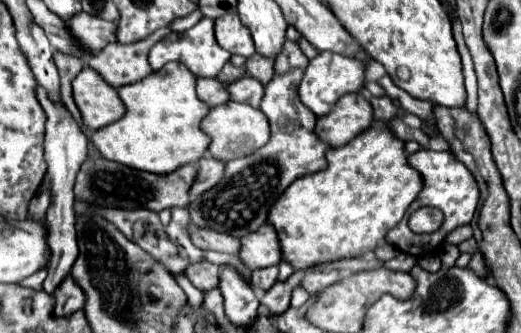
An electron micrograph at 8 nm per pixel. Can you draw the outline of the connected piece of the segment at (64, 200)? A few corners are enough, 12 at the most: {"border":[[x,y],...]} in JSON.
{"border":[[45,100],[43,186],[53,294],[77,260],[73,184],[89,140],[73,114]]}

